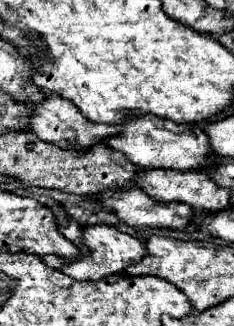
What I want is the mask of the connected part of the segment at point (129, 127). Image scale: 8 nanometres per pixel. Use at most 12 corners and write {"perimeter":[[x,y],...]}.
{"perimeter":[[156,115],[104,141],[142,169],[190,171],[212,155],[200,125]]}

